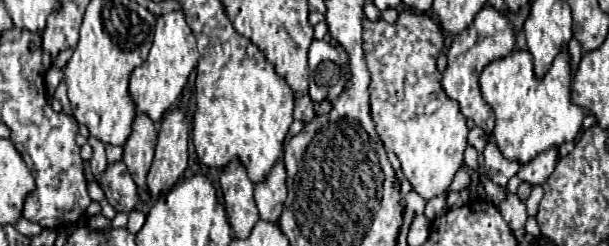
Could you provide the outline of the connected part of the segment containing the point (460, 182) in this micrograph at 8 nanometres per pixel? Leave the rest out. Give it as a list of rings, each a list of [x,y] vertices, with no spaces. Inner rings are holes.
[[[460,169],[460,171],[456,173],[456,177],[452,179],[452,183],[450,183],[445,197],[447,197],[452,190],[459,191],[461,189],[464,189],[464,187],[470,187],[470,185],[472,185],[472,181],[470,181],[470,175],[468,175],[468,173],[464,171],[464,169]]]

